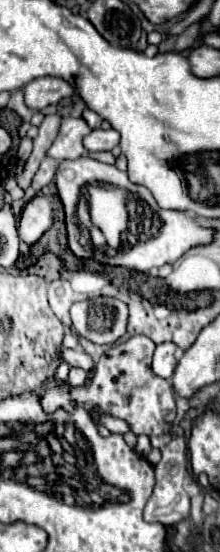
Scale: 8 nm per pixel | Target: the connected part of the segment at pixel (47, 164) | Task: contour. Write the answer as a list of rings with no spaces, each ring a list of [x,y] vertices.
[[[45,158],[43,162],[41,162],[41,166],[39,166],[39,170],[37,170],[37,174],[33,176],[33,182],[31,182],[31,188],[35,190],[35,192],[41,192],[41,188],[43,186],[47,186],[51,180],[53,180],[53,176],[55,176],[55,170],[57,170],[57,160],[53,160],[53,158]]]

